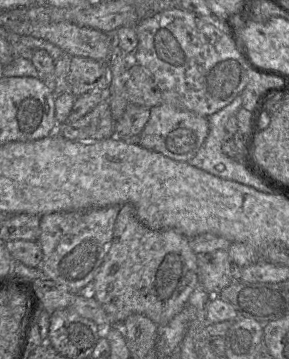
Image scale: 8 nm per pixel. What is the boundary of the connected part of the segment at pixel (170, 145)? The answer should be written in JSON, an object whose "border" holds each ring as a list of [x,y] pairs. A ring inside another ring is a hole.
{"border":[[[161,103],[150,108],[150,117],[135,141],[147,150],[155,151],[176,161],[188,162],[205,141],[208,131],[207,117]]]}

